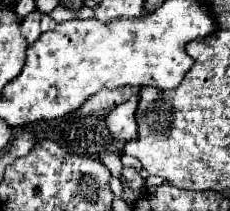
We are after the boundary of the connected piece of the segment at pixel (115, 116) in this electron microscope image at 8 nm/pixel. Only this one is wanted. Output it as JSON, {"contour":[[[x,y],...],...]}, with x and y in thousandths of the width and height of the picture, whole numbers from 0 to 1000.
{"contour":[[[587,436],[552,483],[535,483],[526,502],[491,512],[465,559],[457,588],[483,626],[483,645],[509,673],[561,673],[596,654],[596,588],[587,588],[587,521],[596,521],[596,483],[604,483],[604,445]]]}

